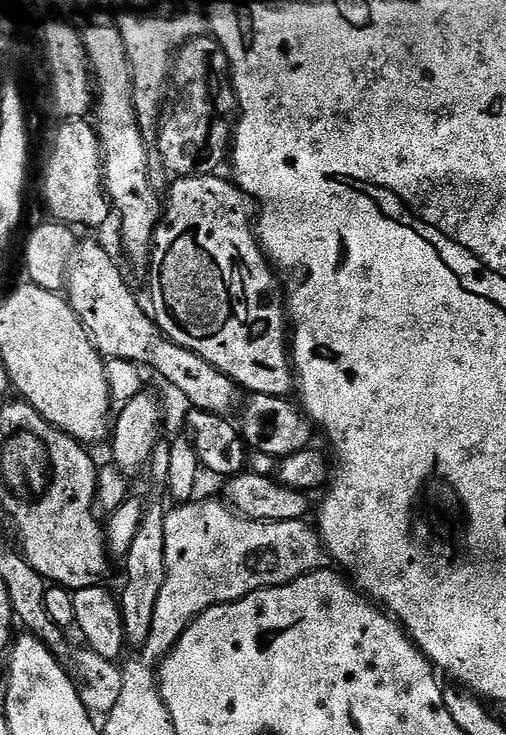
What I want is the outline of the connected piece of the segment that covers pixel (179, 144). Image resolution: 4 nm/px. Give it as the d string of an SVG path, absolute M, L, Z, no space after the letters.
M215 39L190 40L174 58L174 88L180 91L180 101L172 108L172 113L163 117L154 141L154 148L160 151L160 160L173 177L182 176L210 176L225 167L230 156L230 149L234 143L234 125L238 115L236 107L236 91L232 89L232 78L226 54L220 49Z

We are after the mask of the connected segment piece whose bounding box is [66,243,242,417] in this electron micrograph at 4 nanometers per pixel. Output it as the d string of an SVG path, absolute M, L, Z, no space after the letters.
M81 243L74 260L74 267L66 280L66 299L83 322L101 357L130 360L137 366L149 364L170 387L177 388L197 412L227 417L232 414L228 412L237 411L242 400L241 389L229 376L210 366L210 362L178 346L161 332L145 305L143 308L136 301L135 294L124 285L119 266L112 261L111 254L102 245Z

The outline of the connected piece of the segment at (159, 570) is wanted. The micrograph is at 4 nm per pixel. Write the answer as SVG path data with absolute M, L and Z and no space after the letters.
M149 503L144 510L142 526L130 545L127 556L123 557L124 589L118 592L121 624L124 638L129 645L143 646L154 622L154 606L158 594L162 594L162 582L166 582L166 518L168 512L160 504Z

